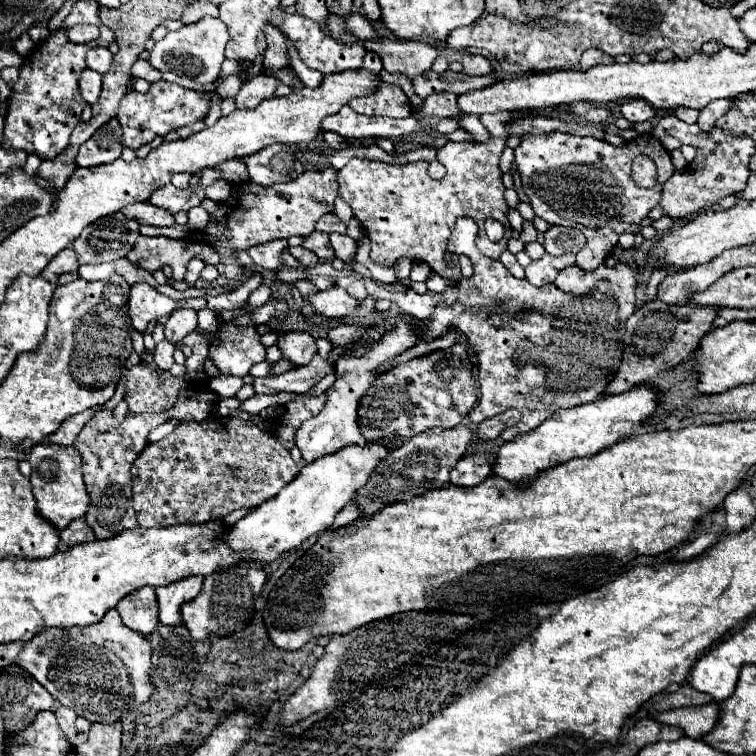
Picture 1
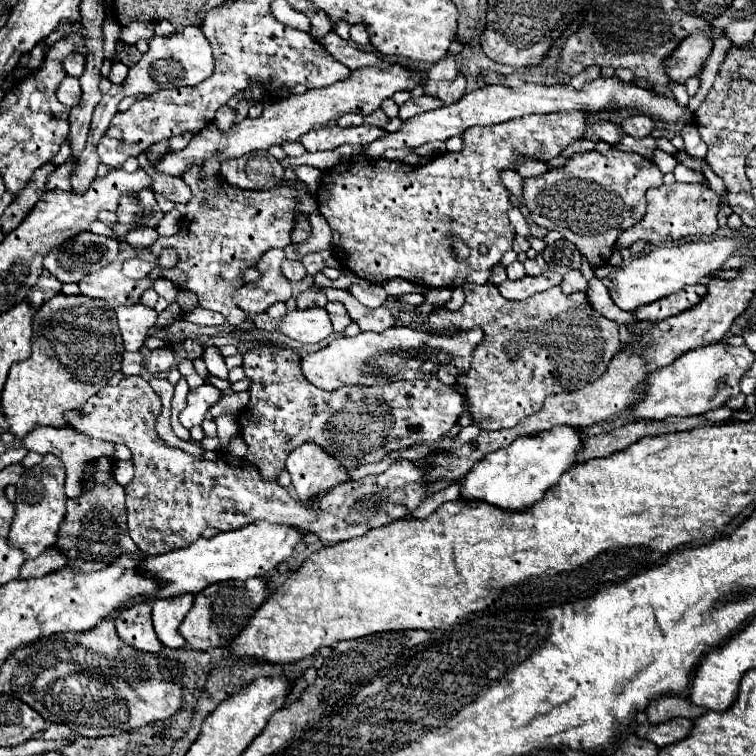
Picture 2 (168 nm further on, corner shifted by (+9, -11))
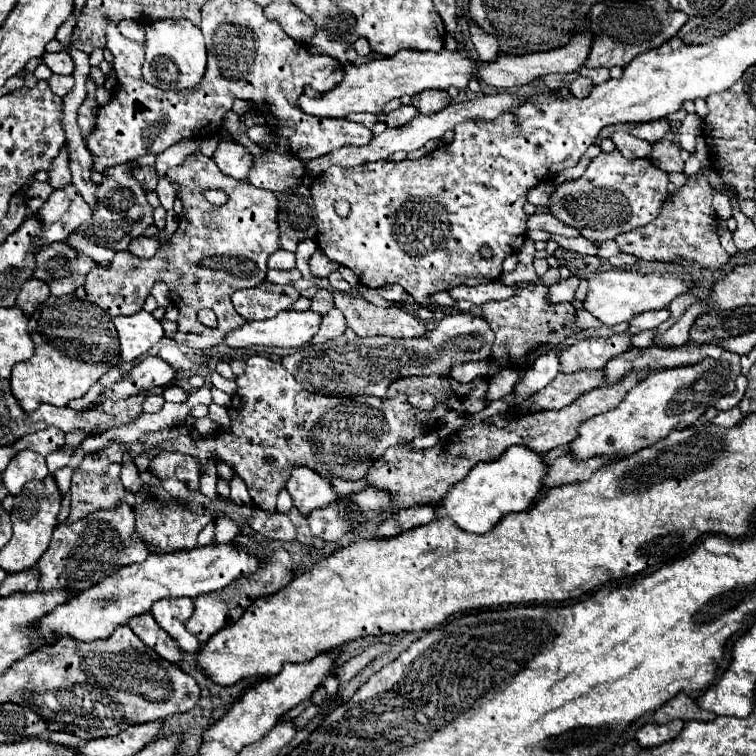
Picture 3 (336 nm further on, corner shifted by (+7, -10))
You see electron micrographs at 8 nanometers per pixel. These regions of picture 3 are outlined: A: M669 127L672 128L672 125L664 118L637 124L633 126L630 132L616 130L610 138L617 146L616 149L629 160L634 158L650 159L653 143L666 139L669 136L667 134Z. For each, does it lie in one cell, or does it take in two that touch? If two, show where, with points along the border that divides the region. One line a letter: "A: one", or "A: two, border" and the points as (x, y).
A: two, border (629, 133), (645, 139), (651, 145)

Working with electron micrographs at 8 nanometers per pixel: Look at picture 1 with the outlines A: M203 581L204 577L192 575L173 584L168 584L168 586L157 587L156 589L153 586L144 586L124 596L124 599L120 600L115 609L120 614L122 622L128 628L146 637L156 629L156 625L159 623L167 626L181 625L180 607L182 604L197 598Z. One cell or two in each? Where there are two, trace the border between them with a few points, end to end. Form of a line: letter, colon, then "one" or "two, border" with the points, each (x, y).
A: two, border (155, 589), (157, 606), (159, 622)

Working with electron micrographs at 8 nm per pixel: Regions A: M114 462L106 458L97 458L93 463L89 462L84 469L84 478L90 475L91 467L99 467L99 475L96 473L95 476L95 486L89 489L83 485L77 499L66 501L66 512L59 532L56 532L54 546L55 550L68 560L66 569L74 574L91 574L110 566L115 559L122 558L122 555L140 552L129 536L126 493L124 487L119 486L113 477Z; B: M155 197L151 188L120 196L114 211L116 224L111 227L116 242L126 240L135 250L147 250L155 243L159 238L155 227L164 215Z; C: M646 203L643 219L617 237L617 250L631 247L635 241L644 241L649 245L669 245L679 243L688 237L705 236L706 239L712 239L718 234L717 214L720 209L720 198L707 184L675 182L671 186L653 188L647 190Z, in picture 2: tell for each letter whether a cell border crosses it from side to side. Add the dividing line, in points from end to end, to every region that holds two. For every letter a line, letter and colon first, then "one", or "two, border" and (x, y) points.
A: one
B: two, border (154, 228), (151, 226), (135, 227), (125, 236), (126, 239)
C: one

